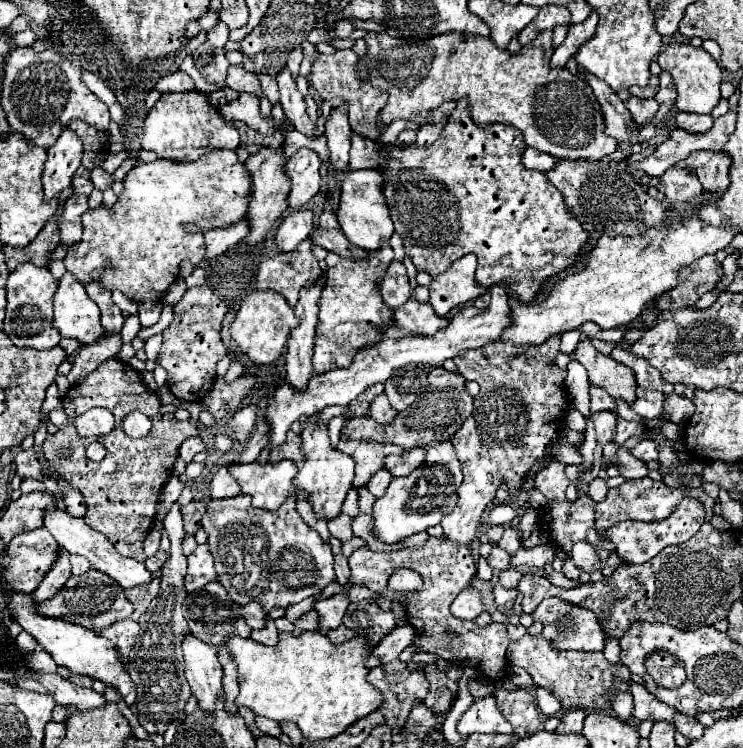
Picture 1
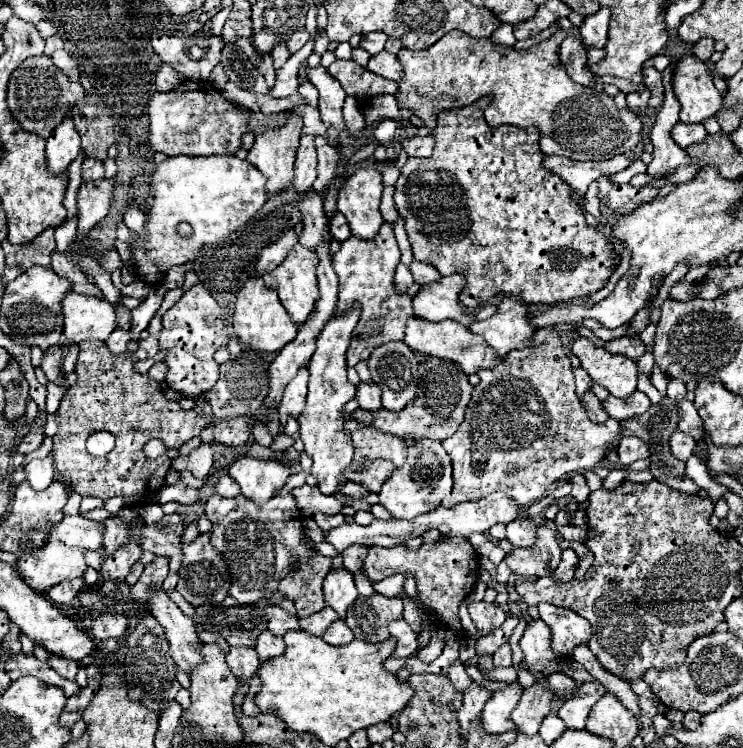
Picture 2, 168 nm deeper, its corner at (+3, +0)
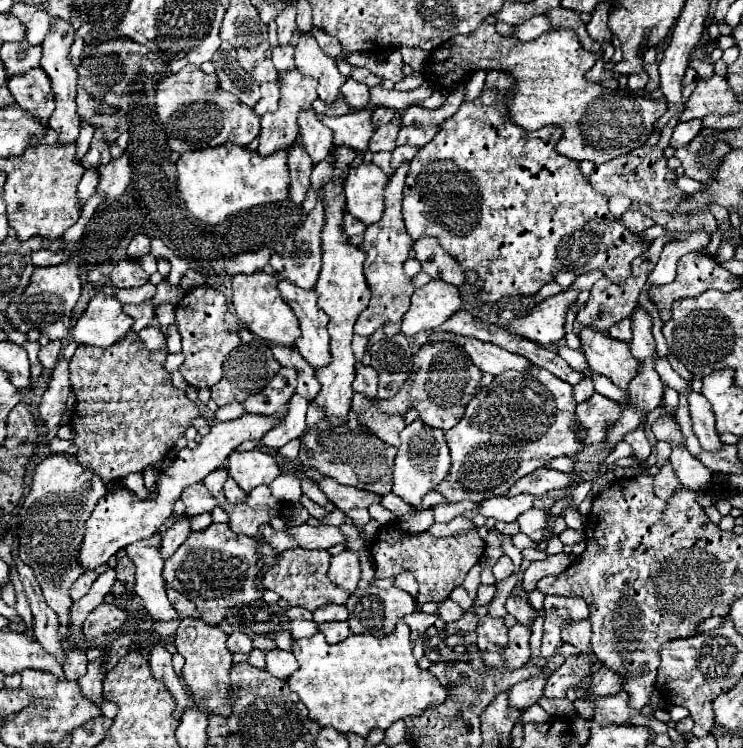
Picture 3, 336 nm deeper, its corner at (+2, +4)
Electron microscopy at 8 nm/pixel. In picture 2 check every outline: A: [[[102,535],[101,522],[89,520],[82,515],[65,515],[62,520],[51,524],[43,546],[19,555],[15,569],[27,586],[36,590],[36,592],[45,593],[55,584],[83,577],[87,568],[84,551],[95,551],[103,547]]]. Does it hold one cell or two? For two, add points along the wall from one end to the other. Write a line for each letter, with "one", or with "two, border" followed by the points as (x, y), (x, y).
A: one

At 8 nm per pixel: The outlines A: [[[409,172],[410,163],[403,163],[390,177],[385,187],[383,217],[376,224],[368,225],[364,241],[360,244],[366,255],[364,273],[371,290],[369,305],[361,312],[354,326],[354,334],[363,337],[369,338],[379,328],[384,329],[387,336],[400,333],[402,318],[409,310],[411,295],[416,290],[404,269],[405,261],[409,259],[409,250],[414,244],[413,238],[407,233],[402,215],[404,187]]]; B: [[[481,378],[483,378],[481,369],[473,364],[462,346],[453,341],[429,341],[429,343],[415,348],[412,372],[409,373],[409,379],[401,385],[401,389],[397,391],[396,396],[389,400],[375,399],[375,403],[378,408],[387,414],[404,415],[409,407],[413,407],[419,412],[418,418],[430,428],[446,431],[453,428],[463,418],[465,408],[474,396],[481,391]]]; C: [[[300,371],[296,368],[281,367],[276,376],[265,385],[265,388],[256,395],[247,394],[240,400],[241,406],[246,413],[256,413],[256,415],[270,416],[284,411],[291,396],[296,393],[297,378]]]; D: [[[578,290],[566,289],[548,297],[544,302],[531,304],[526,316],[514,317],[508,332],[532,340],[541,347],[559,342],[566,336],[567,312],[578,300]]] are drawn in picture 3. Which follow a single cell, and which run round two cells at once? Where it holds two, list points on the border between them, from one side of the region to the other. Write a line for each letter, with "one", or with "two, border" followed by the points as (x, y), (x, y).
A: one
B: one
C: one
D: one

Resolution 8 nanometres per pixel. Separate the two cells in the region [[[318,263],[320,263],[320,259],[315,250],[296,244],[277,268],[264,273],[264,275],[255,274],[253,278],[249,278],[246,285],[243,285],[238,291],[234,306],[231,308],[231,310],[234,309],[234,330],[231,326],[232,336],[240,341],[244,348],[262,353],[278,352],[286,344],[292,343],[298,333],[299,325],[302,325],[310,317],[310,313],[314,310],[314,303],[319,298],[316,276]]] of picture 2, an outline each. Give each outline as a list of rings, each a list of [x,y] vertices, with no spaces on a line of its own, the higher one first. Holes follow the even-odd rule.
[[[296,244],[290,250],[288,256],[285,257],[282,264],[274,268],[271,272],[266,272],[261,275],[264,284],[275,291],[283,304],[285,312],[288,312],[293,323],[302,325],[305,320],[310,317],[310,313],[314,310],[314,303],[319,298],[317,287],[316,268],[318,268],[320,259],[315,250],[304,248],[304,245]]]
[[[259,274],[249,278],[246,285],[238,291],[232,309],[234,309],[234,330],[231,326],[231,334],[244,348],[273,353],[282,350],[296,338],[299,325],[293,323],[288,312],[285,312],[283,304],[280,303],[277,293],[264,284]]]

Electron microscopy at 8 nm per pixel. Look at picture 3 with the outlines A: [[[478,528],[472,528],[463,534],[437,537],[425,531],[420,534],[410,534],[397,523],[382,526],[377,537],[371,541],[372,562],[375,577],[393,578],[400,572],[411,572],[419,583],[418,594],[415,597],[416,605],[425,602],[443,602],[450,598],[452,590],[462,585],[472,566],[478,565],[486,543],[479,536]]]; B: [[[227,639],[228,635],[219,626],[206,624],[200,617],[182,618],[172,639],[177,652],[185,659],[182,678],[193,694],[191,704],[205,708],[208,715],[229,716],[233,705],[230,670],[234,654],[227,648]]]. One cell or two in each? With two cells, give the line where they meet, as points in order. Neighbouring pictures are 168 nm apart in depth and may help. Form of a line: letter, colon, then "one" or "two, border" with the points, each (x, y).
A: one
B: one

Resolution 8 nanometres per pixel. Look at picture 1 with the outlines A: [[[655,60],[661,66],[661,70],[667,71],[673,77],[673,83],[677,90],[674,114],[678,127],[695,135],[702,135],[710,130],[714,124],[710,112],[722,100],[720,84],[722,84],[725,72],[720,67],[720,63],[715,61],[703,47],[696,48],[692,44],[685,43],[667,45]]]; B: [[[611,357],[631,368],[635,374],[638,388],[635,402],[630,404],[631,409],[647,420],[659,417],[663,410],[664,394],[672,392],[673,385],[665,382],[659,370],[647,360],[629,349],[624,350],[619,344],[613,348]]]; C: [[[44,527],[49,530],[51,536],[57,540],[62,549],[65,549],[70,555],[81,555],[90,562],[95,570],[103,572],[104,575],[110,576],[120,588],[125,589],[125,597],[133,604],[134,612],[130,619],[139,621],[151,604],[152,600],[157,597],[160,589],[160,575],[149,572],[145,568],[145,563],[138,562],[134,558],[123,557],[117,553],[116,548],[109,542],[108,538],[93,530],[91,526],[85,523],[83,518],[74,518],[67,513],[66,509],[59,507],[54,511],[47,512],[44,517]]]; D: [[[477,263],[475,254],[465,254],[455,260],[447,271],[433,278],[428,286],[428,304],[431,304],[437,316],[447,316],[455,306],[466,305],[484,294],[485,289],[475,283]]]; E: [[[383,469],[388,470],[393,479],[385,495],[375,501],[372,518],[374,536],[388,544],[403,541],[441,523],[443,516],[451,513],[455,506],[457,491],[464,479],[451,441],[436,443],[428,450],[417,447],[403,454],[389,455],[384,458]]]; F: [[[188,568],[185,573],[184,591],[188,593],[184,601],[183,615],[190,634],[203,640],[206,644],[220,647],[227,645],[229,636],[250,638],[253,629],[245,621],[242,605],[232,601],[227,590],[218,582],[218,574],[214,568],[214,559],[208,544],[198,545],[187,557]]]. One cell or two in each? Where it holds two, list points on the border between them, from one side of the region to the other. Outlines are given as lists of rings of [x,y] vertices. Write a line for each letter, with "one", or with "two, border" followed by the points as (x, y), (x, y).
A: two, border (675, 111), (692, 112), (709, 115)
B: two, border (638, 387), (657, 389), (663, 395)
C: two, border (155, 574), (148, 582), (125, 589)
D: one
E: two, border (426, 450), (424, 459), (417, 467), (406, 476), (393, 477)
F: two, border (217, 581), (211, 581), (200, 590), (188, 593)

